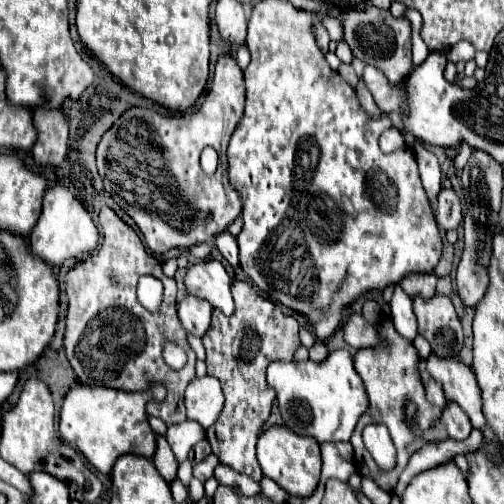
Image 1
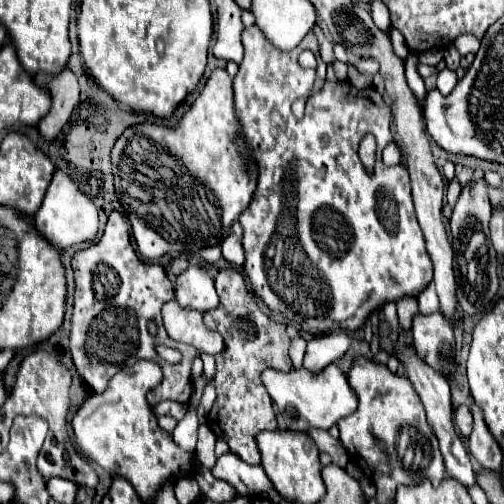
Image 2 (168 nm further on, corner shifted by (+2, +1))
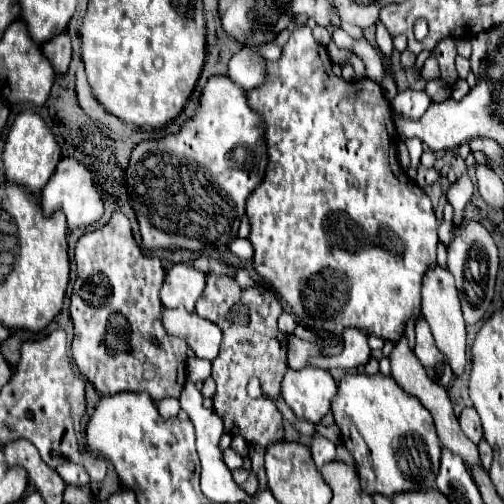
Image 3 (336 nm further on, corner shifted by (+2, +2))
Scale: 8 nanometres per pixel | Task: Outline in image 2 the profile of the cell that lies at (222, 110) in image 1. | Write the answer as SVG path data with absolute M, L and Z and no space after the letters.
M214 69L200 93L200 105L194 105L178 125L166 127L152 121L128 127L110 149L110 169L120 203L130 219L132 233L140 255L146 261L162 255L178 255L198 251L202 247L220 245L230 233L232 221L248 207L256 187L256 165L238 139L238 121L234 115L232 77L226 69Z

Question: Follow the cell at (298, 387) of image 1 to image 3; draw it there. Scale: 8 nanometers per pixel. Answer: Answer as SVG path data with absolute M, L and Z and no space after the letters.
M306 366L300 370L288 368L282 380L282 396L296 418L320 422L330 412L330 402L336 396L336 382L328 370Z

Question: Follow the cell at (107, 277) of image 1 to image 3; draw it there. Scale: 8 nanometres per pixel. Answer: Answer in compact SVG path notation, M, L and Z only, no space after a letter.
M114 212L108 224L80 236L76 244L76 266L78 278L70 298L70 318L74 322L72 358L78 370L94 384L102 396L130 390L146 392L154 402L170 396L178 398L186 384L188 346L182 338L170 336L160 322L160 314L164 312L164 306L158 298L160 286L164 282L164 268L160 264L160 258L154 252L142 250L132 236L128 218L122 212Z

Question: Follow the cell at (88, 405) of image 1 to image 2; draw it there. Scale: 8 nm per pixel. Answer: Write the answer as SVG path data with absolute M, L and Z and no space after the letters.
M138 361L132 367L124 367L124 371L114 375L104 393L86 397L72 419L72 431L80 453L96 461L110 475L124 475L148 503L168 477L184 477L190 469L194 475L190 455L180 451L172 443L172 435L160 429L146 403L146 393L162 383L162 375L162 367L154 361Z

